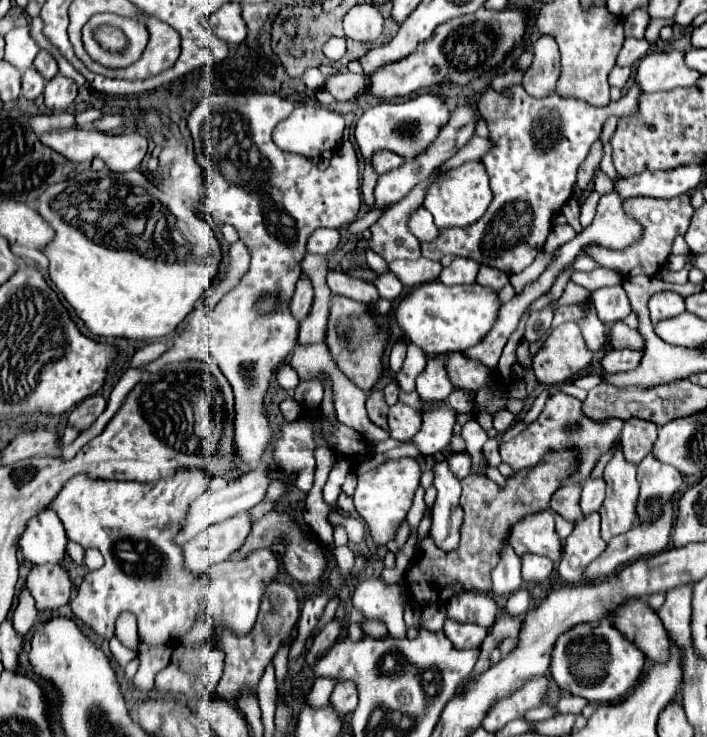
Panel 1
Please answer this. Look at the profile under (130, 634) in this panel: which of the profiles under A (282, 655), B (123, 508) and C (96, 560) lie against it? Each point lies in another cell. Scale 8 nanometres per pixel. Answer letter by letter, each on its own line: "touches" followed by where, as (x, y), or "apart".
A: apart
B: touches (136, 622)
C: apart

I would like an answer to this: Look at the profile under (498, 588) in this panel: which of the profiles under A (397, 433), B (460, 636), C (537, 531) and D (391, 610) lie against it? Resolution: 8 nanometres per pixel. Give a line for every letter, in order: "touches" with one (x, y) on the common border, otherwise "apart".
A: apart
B: apart
C: touches (513, 549)
D: apart

